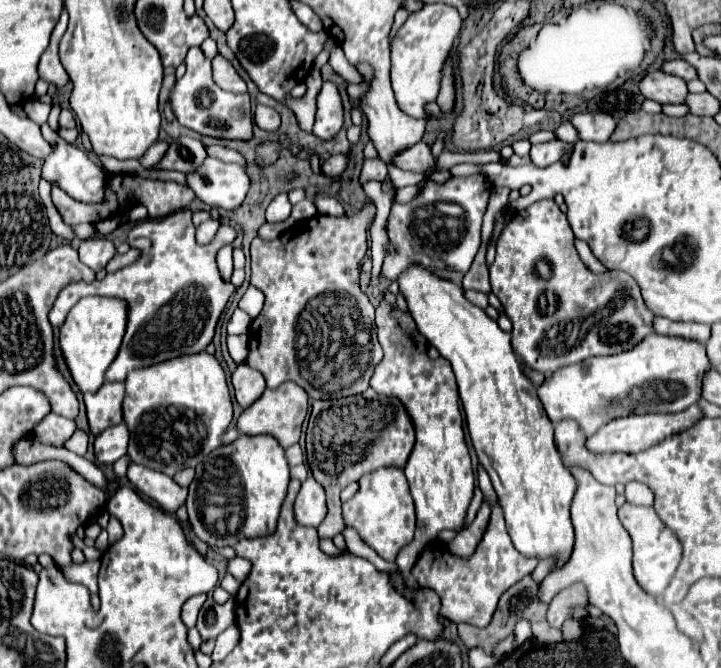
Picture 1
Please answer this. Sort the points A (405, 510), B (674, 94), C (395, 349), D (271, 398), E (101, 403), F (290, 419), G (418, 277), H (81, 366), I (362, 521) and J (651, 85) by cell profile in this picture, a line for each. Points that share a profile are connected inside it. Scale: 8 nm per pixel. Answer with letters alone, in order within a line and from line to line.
A I
B J
C
D F
E
G
H

